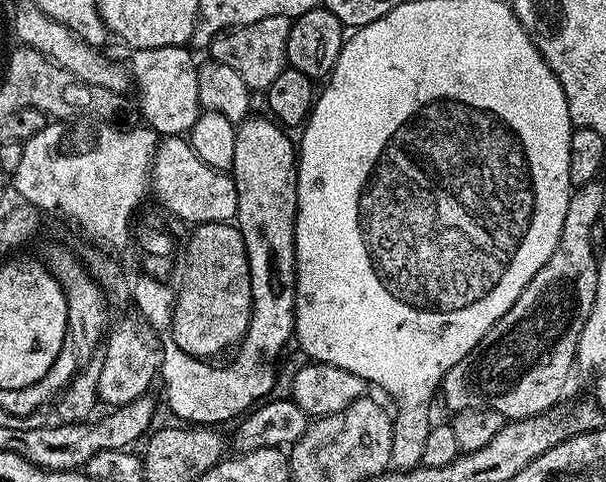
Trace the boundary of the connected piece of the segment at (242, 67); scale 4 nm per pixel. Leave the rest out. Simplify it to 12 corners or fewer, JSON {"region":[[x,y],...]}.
{"region":[[263,17],[231,27],[207,48],[250,92],[287,66],[290,22]]}

